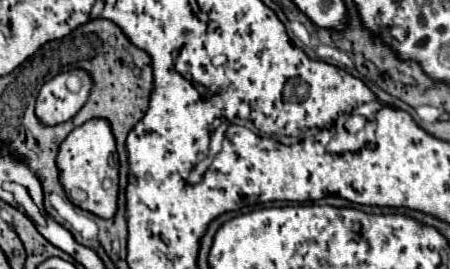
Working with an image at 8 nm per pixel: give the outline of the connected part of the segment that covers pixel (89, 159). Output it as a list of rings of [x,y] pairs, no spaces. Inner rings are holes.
[[[89,119],[81,127],[75,127],[61,143],[57,165],[61,171],[63,189],[77,207],[87,209],[101,219],[111,219],[117,213],[119,161],[115,137],[107,119]]]

